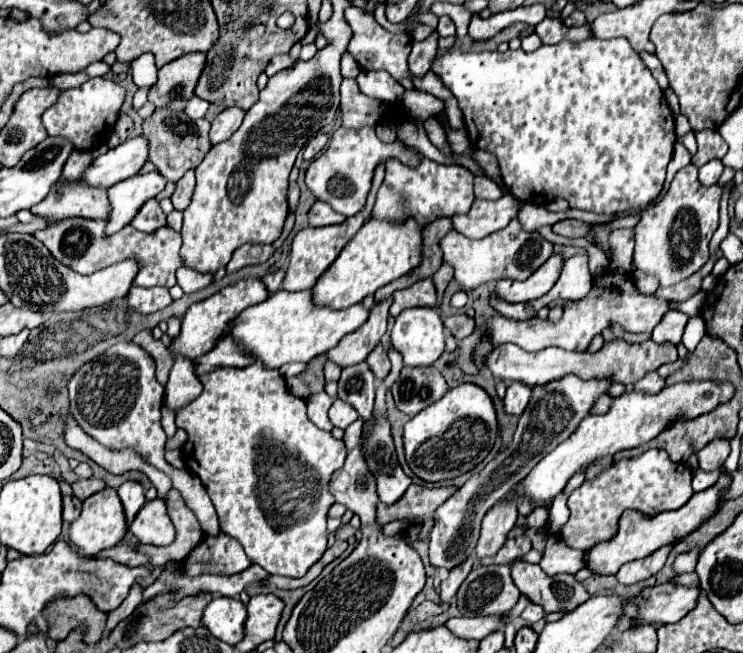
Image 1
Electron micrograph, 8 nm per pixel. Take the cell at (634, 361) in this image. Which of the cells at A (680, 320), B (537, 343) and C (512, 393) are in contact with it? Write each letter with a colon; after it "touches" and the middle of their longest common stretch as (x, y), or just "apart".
A: touches (662, 342)
B: touches (538, 349)
C: touches (520, 381)

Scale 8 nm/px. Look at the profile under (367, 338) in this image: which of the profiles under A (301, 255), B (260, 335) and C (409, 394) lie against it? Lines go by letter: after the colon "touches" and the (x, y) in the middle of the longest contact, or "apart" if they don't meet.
A: apart
B: touches (351, 332)
C: apart

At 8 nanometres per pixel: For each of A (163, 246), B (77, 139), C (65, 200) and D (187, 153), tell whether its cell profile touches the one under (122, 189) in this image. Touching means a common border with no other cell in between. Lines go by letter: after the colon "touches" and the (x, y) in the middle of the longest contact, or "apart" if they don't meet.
A: touches (116, 231)
B: apart
C: touches (110, 203)
D: touches (162, 174)

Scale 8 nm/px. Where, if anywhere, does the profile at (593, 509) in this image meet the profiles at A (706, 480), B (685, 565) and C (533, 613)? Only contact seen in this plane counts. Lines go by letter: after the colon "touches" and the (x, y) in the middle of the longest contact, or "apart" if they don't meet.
A: touches (691, 482)
B: apart
C: apart

